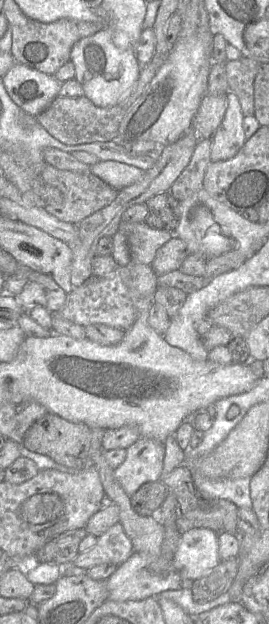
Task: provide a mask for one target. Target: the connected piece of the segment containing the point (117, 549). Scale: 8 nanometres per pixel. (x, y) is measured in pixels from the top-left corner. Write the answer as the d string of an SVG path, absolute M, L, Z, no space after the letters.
M118 522L97 538L94 547L79 553L72 562L65 565L75 565L86 570L102 564L119 566L133 553L133 544Z

